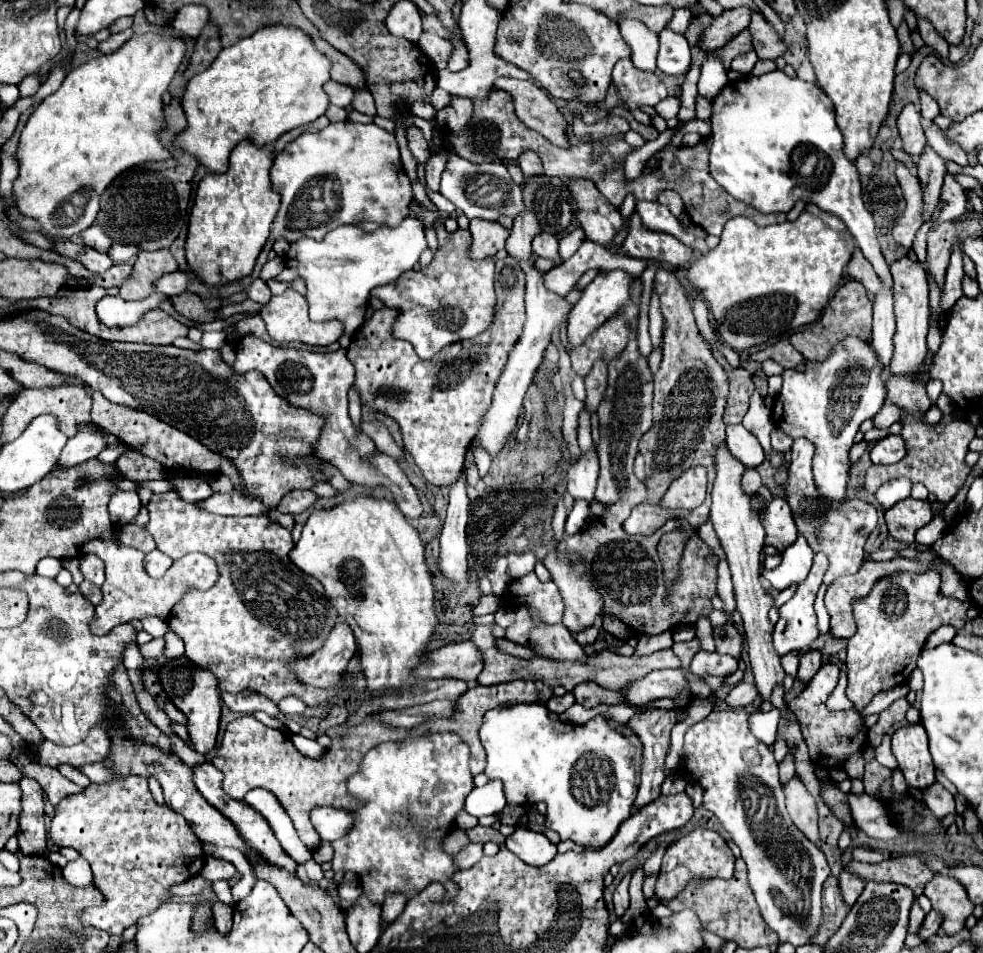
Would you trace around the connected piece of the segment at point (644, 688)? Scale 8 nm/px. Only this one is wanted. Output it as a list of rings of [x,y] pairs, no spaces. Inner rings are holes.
[[[663,669],[663,671],[651,671],[647,677],[633,681],[631,687],[623,693],[629,705],[645,705],[661,697],[675,699],[685,687],[687,681],[681,669]]]

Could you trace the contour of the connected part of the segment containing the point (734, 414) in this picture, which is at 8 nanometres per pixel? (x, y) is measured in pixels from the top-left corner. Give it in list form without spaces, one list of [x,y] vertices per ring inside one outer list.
[[[713,351],[713,355],[729,377],[729,397],[727,397],[727,407],[725,407],[725,419],[723,421],[727,425],[741,423],[743,415],[749,409],[749,397],[755,391],[753,381],[751,381],[751,373],[747,369],[741,369],[741,367],[739,369],[731,367],[729,361],[719,351]]]

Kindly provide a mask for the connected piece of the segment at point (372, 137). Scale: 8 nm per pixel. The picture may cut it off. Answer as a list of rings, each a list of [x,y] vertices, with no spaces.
[[[339,121],[329,123],[317,133],[301,133],[275,157],[271,167],[271,187],[281,195],[281,207],[273,221],[271,233],[275,239],[285,237],[289,243],[303,237],[321,239],[331,229],[349,223],[373,221],[383,227],[397,227],[409,215],[409,205],[413,201],[411,183],[405,175],[395,135],[375,123]]]

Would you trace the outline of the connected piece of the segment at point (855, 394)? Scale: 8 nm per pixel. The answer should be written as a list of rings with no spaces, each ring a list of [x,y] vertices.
[[[847,337],[831,349],[825,361],[807,361],[805,371],[785,369],[781,377],[783,389],[779,391],[773,405],[775,425],[791,439],[805,437],[815,445],[813,477],[819,493],[833,501],[845,499],[845,487],[849,477],[849,449],[853,445],[853,439],[859,431],[859,425],[865,419],[871,419],[885,403],[885,385],[881,385],[881,369],[877,369],[877,355],[873,353],[873,347],[869,345],[869,341],[861,341],[859,337]]]

